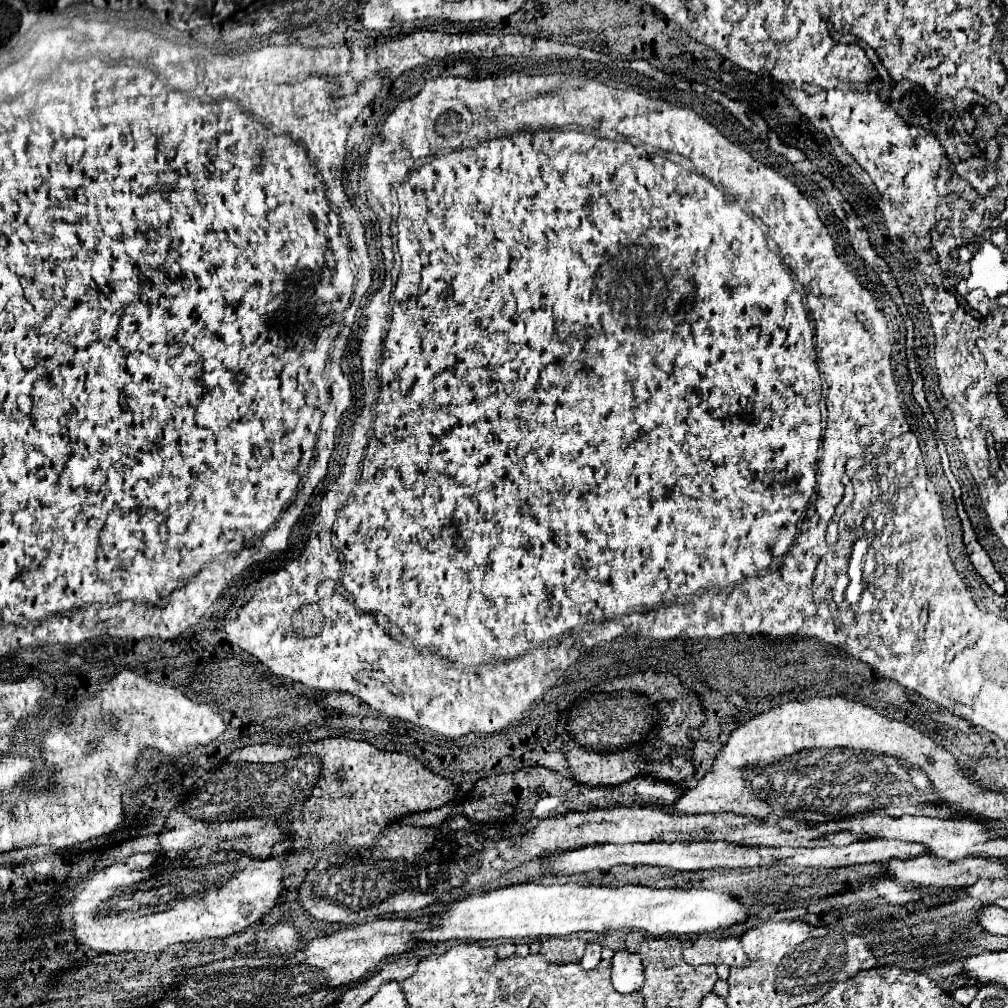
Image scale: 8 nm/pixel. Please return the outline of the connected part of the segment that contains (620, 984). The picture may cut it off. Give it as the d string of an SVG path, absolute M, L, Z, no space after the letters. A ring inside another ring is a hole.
M629 950L615 952L613 956L613 988L621 994L631 994L643 986L643 962L641 956Z

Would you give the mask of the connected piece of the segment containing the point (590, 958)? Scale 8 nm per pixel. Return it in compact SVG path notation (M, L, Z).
M591 942L587 944L587 952L583 956L583 962L579 962L583 968L595 968L601 962L601 944Z

